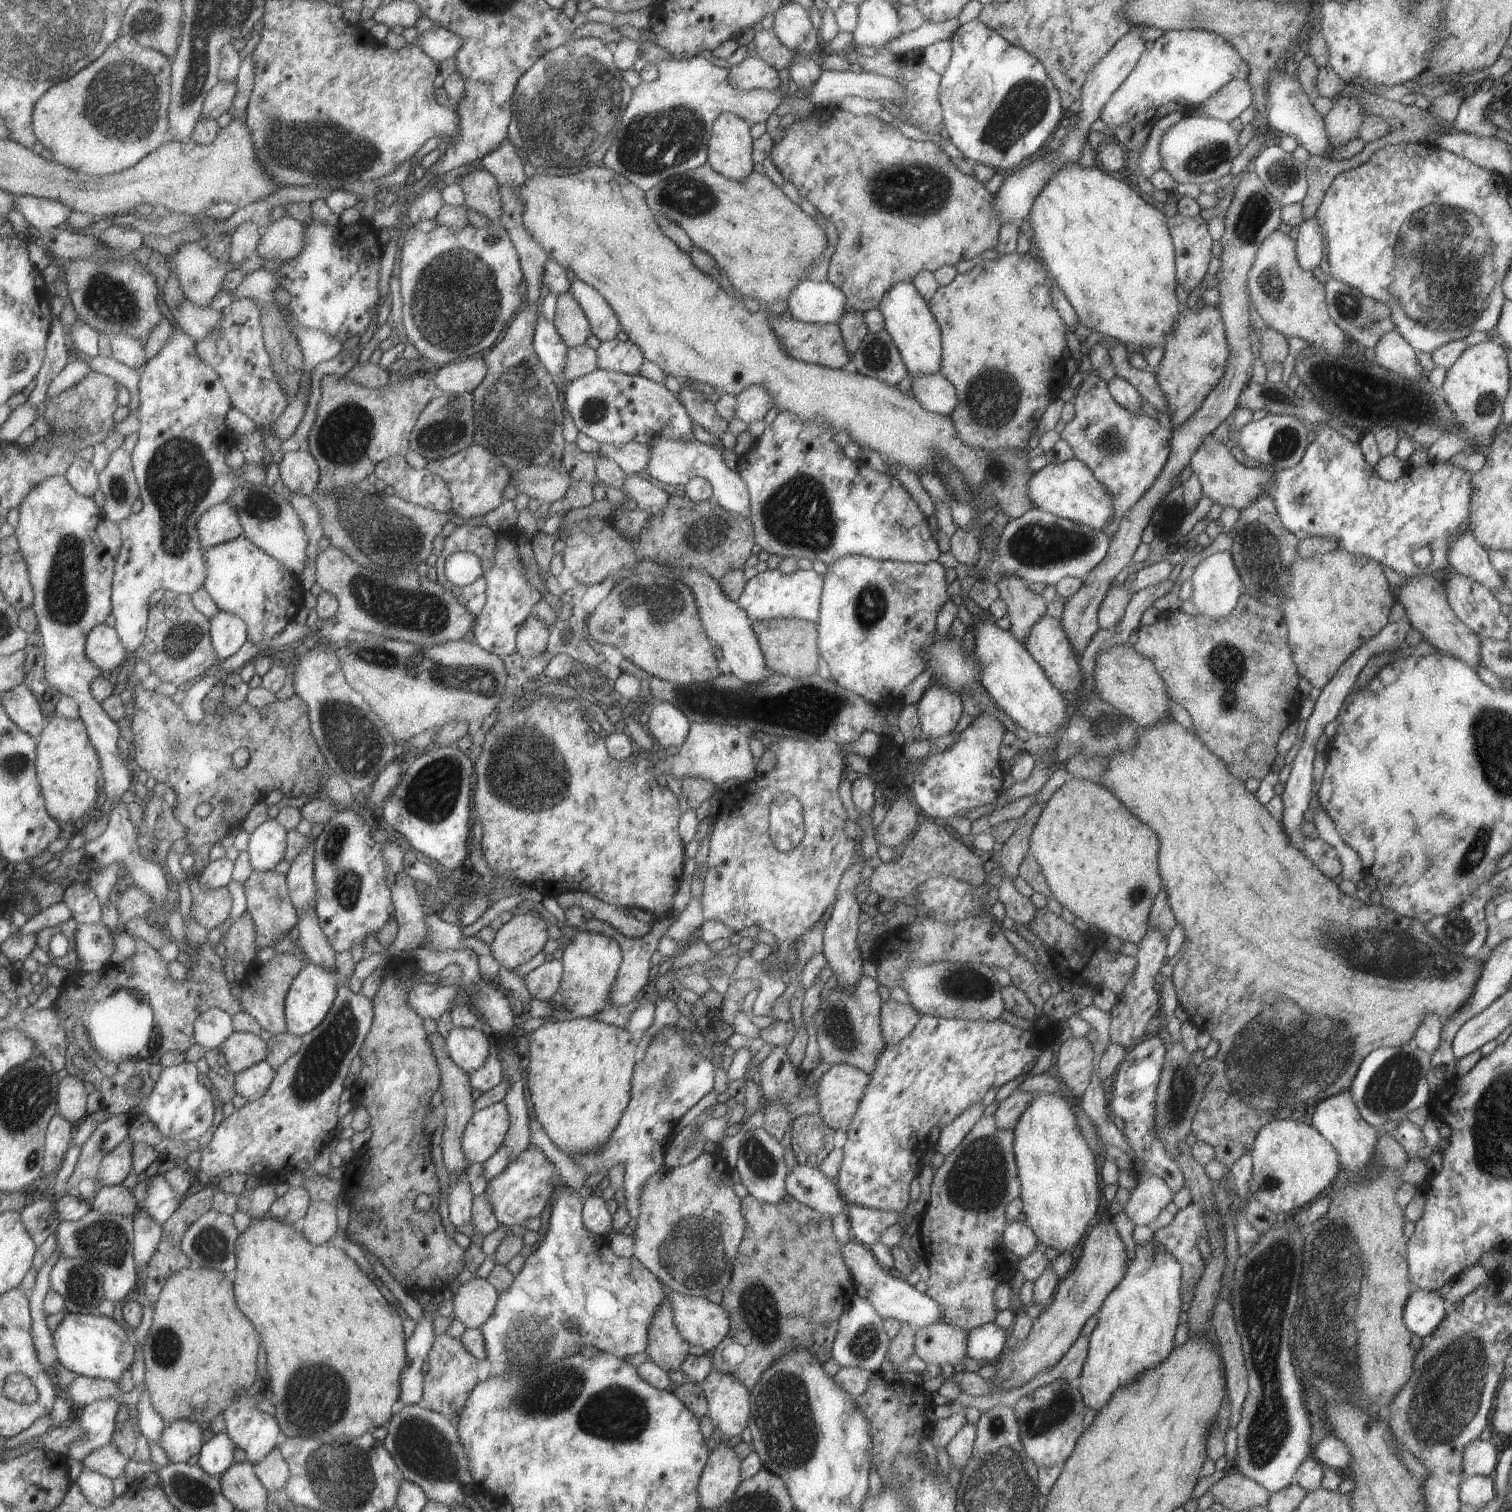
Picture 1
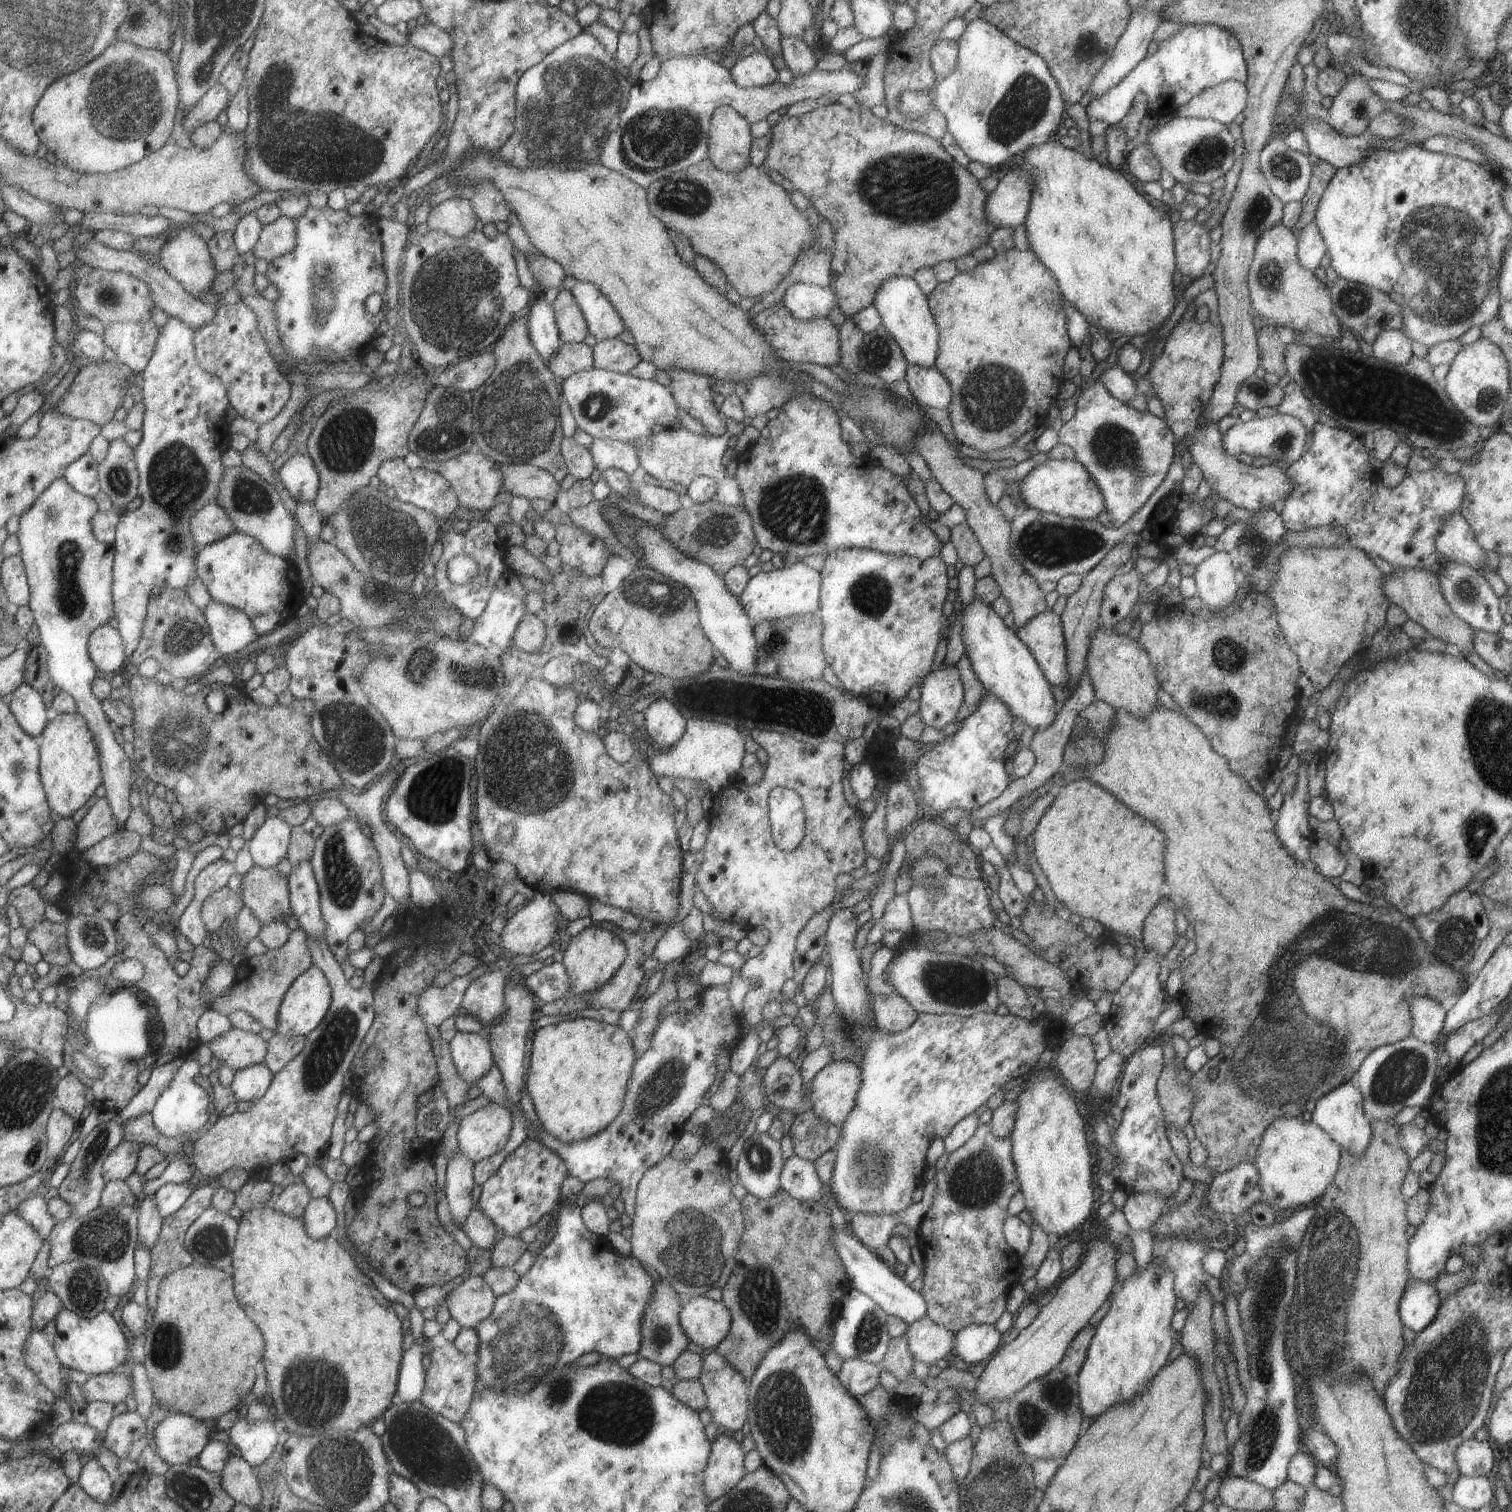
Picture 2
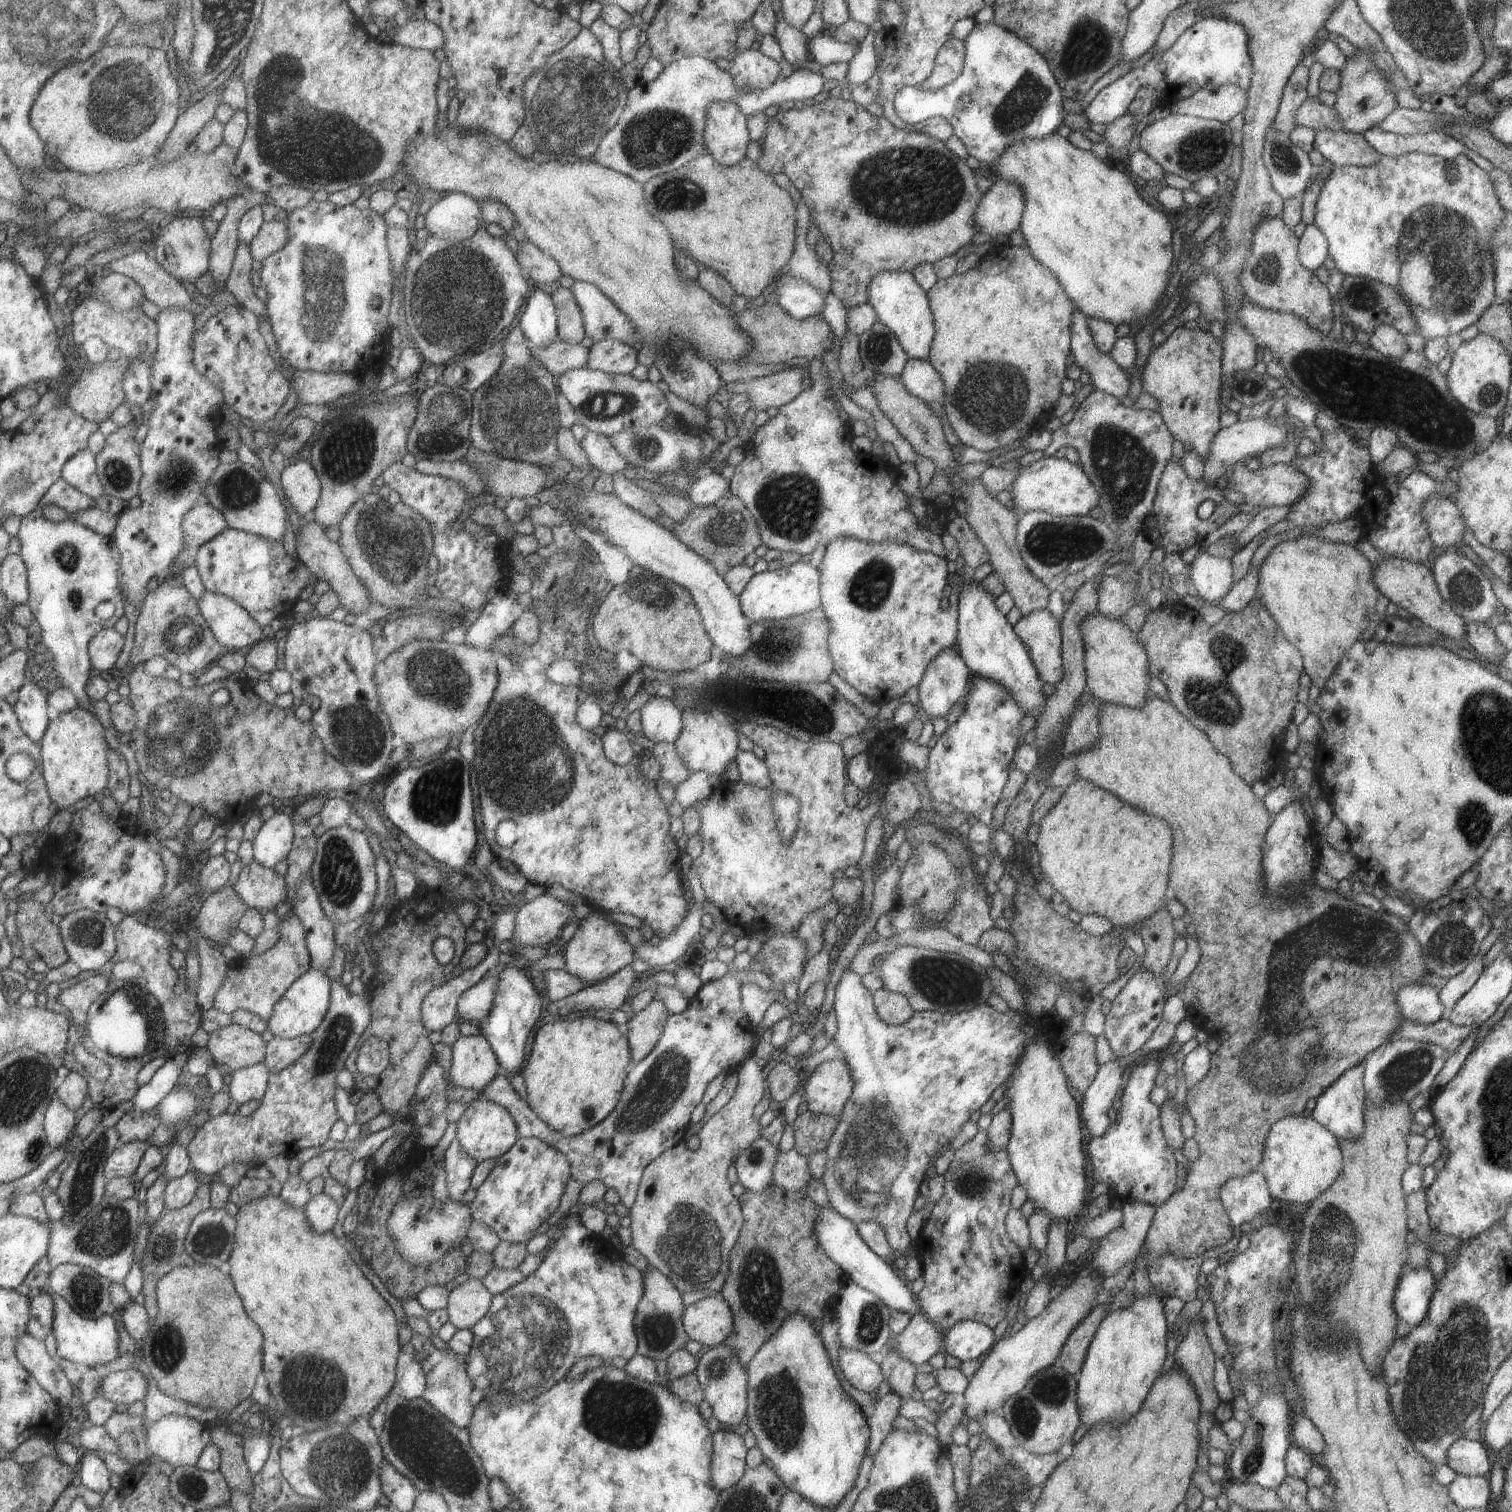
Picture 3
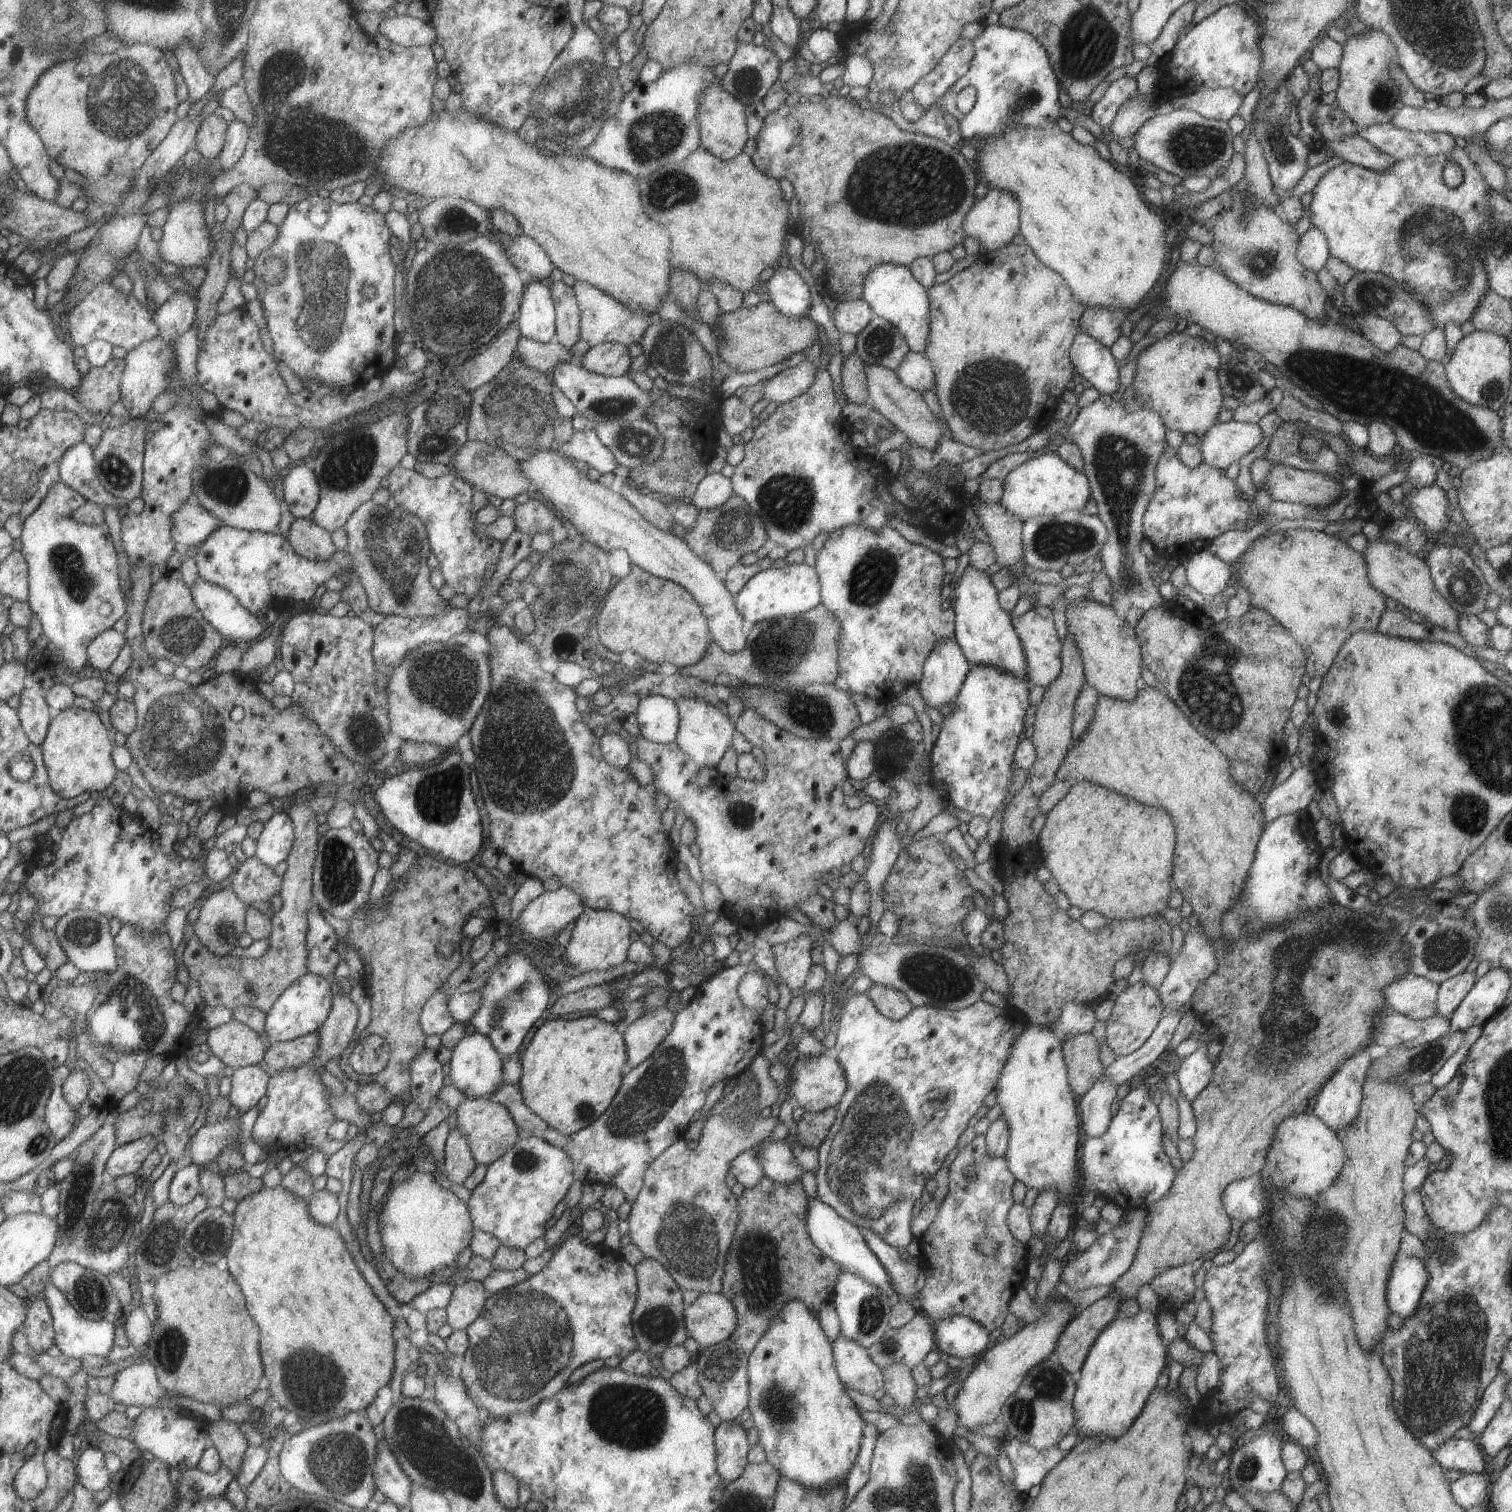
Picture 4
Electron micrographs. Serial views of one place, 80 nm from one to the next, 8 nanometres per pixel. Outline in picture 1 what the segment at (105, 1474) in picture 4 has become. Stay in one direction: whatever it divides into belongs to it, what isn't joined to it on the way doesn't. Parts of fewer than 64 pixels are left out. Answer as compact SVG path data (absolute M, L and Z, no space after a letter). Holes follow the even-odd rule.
M83 1469L77 1481L89 1502L95 1506L107 1508L116 1499L113 1492L113 1479L102 1472Z

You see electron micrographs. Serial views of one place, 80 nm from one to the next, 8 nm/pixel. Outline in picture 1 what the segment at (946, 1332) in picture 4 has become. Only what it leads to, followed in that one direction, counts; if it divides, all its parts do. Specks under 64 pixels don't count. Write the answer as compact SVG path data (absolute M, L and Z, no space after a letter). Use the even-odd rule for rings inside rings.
M985 1323L982 1326L973 1327L966 1331L966 1349L965 1356L975 1360L984 1360L986 1363L994 1363L995 1360L1006 1349L1003 1345L1009 1333L1002 1331L995 1323Z

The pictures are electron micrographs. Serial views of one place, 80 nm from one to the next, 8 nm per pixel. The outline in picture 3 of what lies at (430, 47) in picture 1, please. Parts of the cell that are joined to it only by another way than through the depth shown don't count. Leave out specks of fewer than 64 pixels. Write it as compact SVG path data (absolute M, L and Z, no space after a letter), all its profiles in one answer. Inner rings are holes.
M427 19L407 20L403 25L392 28L391 42L412 49L430 50L432 53L442 48L444 38L440 28Z

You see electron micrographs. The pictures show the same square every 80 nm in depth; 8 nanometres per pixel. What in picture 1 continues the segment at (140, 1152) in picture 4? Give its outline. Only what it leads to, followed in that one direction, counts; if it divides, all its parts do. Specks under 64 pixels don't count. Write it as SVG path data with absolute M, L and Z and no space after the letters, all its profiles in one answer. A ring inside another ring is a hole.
M130 1139L123 1141L103 1159L100 1179L102 1186L125 1182L134 1169L134 1144Z

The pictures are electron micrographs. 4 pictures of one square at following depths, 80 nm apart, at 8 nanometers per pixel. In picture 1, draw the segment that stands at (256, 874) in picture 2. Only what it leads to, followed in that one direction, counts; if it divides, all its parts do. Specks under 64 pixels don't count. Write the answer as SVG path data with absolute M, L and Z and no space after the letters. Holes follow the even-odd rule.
M254 870L243 887L247 898L247 910L252 914L257 927L257 948L273 947L273 942L286 935L288 930L298 922L297 912L290 901L286 875L276 871Z

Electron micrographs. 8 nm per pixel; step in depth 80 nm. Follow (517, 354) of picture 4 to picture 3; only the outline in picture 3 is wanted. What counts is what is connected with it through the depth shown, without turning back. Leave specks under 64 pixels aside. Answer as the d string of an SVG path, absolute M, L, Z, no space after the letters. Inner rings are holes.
M553 341L544 347L538 347L530 342L527 346L531 356L554 378L557 378L564 370L585 367L588 348L570 345L563 341Z

